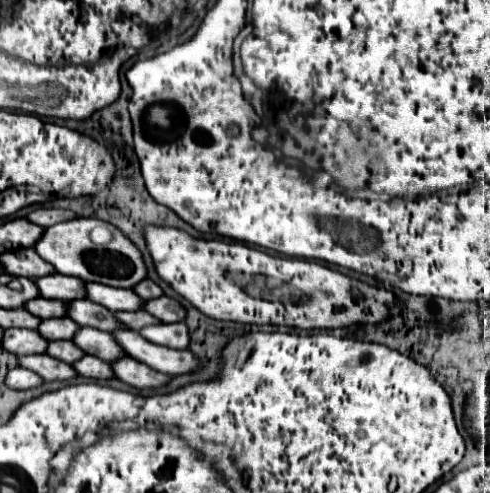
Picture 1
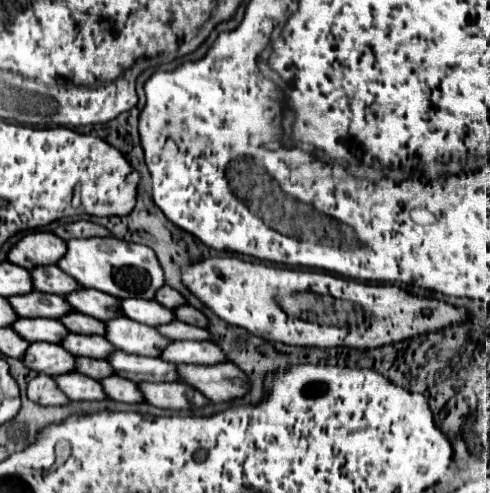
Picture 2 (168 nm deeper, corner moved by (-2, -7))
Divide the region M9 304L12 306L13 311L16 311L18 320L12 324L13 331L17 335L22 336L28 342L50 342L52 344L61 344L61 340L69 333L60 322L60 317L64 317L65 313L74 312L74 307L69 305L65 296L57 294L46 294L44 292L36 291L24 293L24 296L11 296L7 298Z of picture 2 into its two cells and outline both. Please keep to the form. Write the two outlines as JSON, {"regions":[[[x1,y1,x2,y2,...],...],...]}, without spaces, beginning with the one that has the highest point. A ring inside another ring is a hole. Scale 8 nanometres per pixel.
{"regions":[[[36,291,24,293,24,296,7,298,16,315,22,318,53,318,64,317,65,313,74,312,65,296,46,294]],[[22,318,12,324,13,331,28,342,50,342,61,344,61,340,69,333,68,328,61,324,60,319,53,318]]]}

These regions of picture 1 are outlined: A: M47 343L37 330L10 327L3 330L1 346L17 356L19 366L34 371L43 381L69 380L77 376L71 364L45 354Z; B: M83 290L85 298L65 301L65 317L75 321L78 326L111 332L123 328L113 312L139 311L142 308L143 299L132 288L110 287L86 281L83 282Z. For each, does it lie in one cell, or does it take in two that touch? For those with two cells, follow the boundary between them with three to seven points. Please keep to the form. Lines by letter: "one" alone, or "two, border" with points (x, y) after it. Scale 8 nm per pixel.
A: two, border (44, 354), (32, 353), (17, 356)
B: two, border (85, 298), (99, 304), (113, 311)

